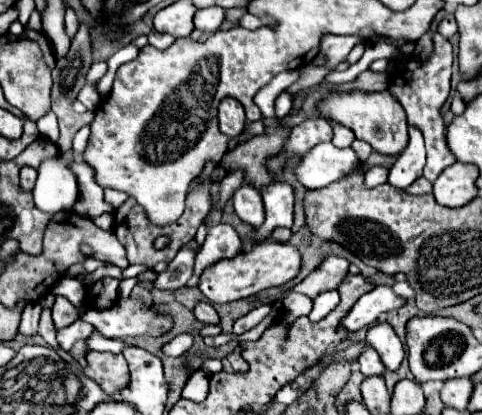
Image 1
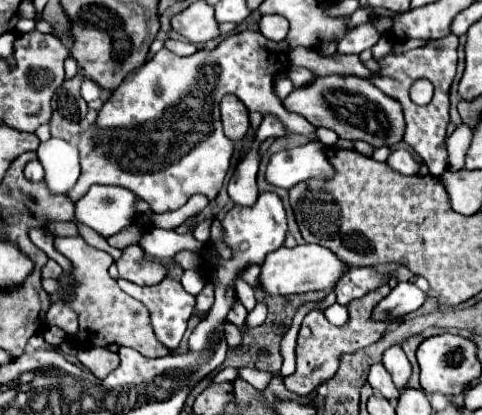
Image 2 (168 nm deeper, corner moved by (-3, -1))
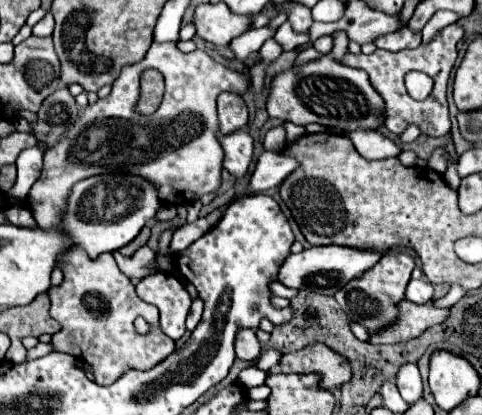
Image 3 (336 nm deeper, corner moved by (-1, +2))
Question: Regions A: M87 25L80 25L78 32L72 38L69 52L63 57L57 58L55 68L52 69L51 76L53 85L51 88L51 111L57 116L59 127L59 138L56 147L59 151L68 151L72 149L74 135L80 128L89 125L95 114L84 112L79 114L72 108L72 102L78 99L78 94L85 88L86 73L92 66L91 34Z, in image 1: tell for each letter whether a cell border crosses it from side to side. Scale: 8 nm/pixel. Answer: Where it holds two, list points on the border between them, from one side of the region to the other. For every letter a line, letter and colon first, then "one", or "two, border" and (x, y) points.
A: one

